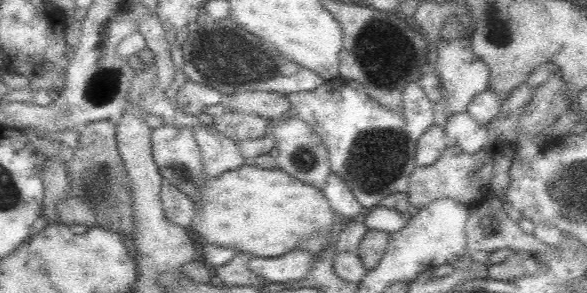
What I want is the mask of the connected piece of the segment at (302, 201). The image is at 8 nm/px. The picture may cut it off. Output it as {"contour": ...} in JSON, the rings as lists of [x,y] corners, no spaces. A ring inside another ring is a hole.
{"contour":[[[242,165],[240,169],[230,169],[220,177],[206,179],[200,189],[200,197],[202,201],[194,207],[196,217],[190,233],[200,243],[222,245],[238,253],[250,253],[252,257],[282,257],[284,253],[298,249],[300,241],[308,239],[310,235],[324,229],[334,229],[338,233],[342,225],[342,219],[338,219],[338,215],[332,211],[324,191],[296,181],[294,177],[290,177],[290,173],[282,169],[262,169],[256,165]]]}

